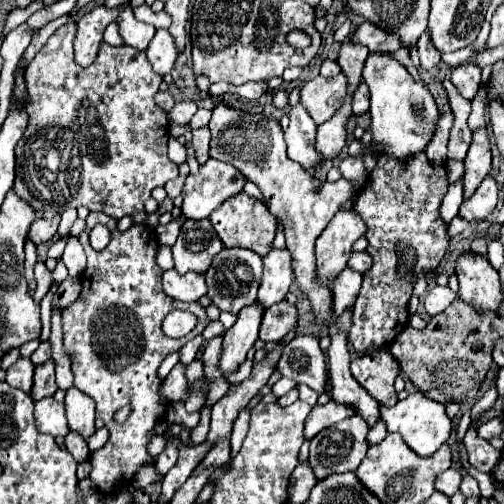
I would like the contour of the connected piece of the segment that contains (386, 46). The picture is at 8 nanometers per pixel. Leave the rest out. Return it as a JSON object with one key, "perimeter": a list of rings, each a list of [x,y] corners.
{"perimeter":[[[364,22],[354,34],[356,34],[356,42],[360,42],[362,46],[368,46],[370,52],[396,52],[402,46],[400,38],[384,32],[382,28],[370,22]]]}

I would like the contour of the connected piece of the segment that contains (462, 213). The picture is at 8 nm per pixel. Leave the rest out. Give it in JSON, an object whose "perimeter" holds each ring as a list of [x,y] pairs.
{"perimeter":[[[486,176],[484,182],[476,188],[476,192],[460,204],[458,216],[468,222],[486,220],[494,212],[496,202],[498,202],[498,184],[492,176]]]}

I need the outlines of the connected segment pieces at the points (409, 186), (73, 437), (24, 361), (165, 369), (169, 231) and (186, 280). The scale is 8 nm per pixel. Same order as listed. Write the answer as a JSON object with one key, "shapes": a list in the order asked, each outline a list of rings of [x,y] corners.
{"shapes":[[[[418,152],[400,164],[394,156],[380,154],[376,170],[362,186],[354,208],[366,224],[366,252],[372,256],[372,268],[362,274],[362,290],[352,308],[352,326],[348,340],[356,352],[368,352],[388,346],[406,326],[406,304],[418,274],[432,272],[448,248],[446,222],[440,218],[440,204],[448,190],[444,164],[430,164],[424,152]]],[[[69,432],[65,437],[64,445],[72,454],[77,463],[81,463],[88,459],[90,450],[87,442],[76,432]]],[[[22,356],[6,370],[6,382],[14,388],[26,390],[28,394],[32,390],[32,376],[34,376],[34,364],[30,358],[22,358]]],[[[174,352],[174,354],[170,354],[162,364],[160,364],[160,368],[158,368],[158,378],[160,380],[164,380],[168,374],[170,374],[170,370],[174,368],[178,364],[178,352]]],[[[184,218],[172,220],[172,222],[168,222],[166,226],[158,226],[158,228],[156,228],[156,238],[158,238],[158,242],[164,244],[164,246],[174,246],[182,222],[184,222]]],[[[168,270],[162,276],[162,286],[168,296],[180,302],[196,302],[208,292],[204,274],[196,274],[196,272],[188,272],[182,276],[176,270]]]]}

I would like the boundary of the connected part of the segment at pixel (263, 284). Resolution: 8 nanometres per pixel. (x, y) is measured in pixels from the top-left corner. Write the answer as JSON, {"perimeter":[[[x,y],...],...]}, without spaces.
{"perimeter":[[[286,248],[270,250],[268,256],[264,256],[264,274],[258,288],[258,300],[262,302],[262,306],[268,308],[286,298],[292,282],[290,270],[292,270],[292,256]]]}

